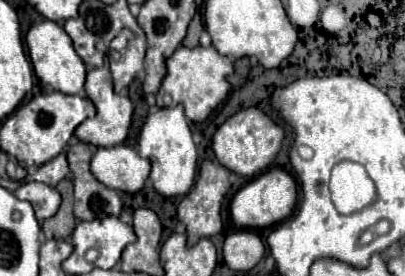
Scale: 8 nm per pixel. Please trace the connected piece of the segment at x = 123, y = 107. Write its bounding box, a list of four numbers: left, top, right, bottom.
[74,60,132,148]

